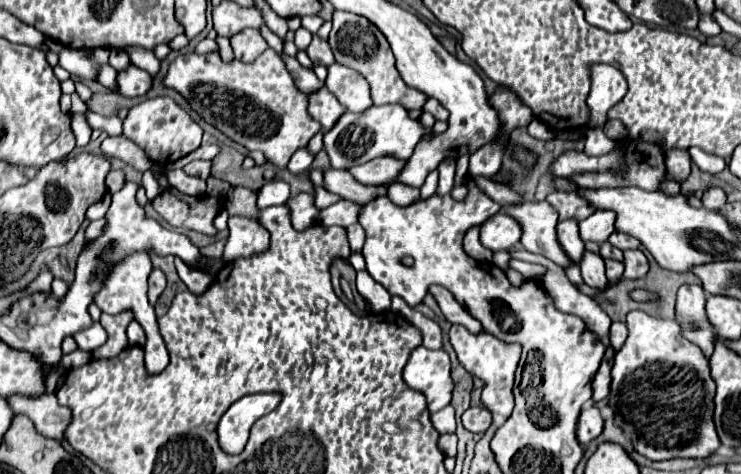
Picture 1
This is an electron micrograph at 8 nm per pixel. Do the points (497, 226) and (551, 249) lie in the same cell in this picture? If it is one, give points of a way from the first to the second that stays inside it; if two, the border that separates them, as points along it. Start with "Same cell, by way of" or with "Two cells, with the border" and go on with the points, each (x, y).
Two cells, with the border (505, 210), (507, 214), (510, 214), (513, 218), (515, 218), (515, 220), (518, 220), (519, 224), (522, 226), (523, 235), (521, 236), (519, 246)

